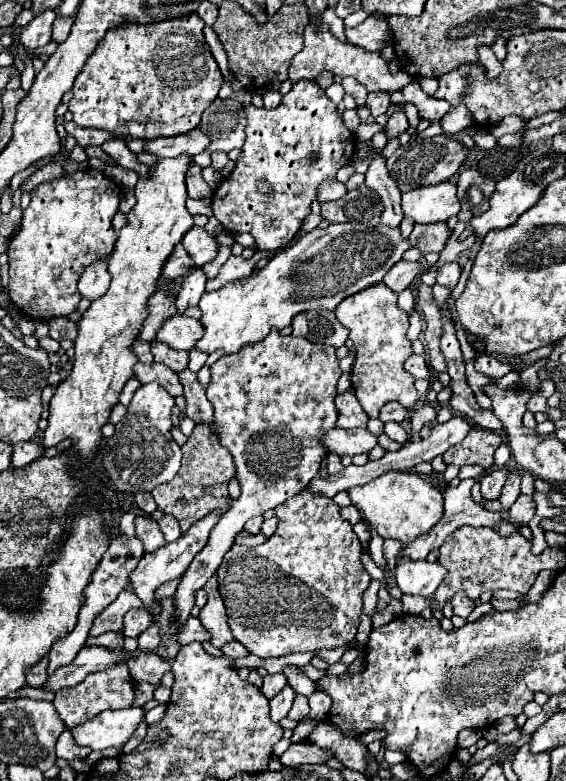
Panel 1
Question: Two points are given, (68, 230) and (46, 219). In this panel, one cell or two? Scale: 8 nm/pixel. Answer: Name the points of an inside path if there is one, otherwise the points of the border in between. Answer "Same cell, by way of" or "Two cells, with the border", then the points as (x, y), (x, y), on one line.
Same cell, by way of (60, 221)

